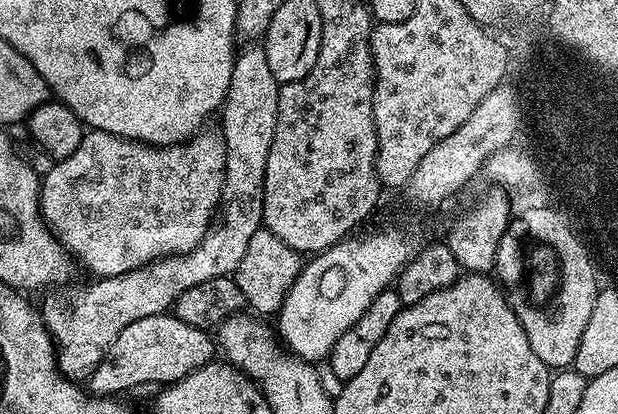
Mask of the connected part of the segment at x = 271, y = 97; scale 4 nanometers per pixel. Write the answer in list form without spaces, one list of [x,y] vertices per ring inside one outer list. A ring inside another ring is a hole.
[[[249,44],[236,55],[233,77],[227,91],[226,102],[221,109],[221,135],[226,143],[226,180],[223,183],[219,215],[208,228],[205,238],[197,247],[182,256],[168,256],[155,260],[132,272],[121,276],[95,278],[92,284],[72,286],[55,286],[46,293],[48,295],[41,303],[41,315],[52,337],[57,341],[57,364],[64,376],[68,378],[90,377],[90,374],[105,358],[109,346],[117,339],[117,334],[125,330],[125,326],[150,316],[162,316],[174,305],[175,299],[195,284],[205,282],[209,278],[217,278],[234,273],[243,259],[246,244],[257,230],[262,229],[264,214],[264,174],[269,158],[269,147],[272,146],[273,134],[276,133],[277,98],[280,83],[275,79],[273,70],[262,45]]]

